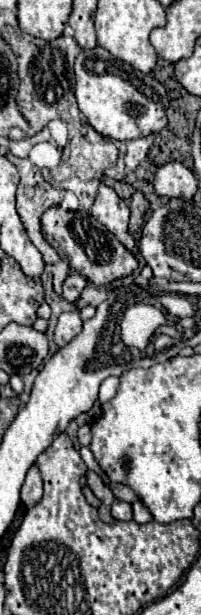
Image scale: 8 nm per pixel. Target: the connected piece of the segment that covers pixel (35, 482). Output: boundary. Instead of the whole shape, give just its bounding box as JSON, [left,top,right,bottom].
[20,466,42,508]

